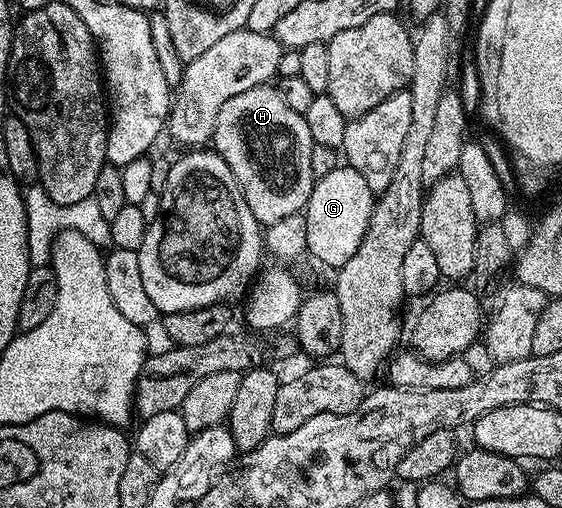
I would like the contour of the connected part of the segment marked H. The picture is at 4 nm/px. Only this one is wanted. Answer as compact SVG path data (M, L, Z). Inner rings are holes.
M261 85L230 97L218 113L210 143L230 165L250 213L261 225L303 212L314 182L310 169L314 144L303 115L286 106L275 86Z

